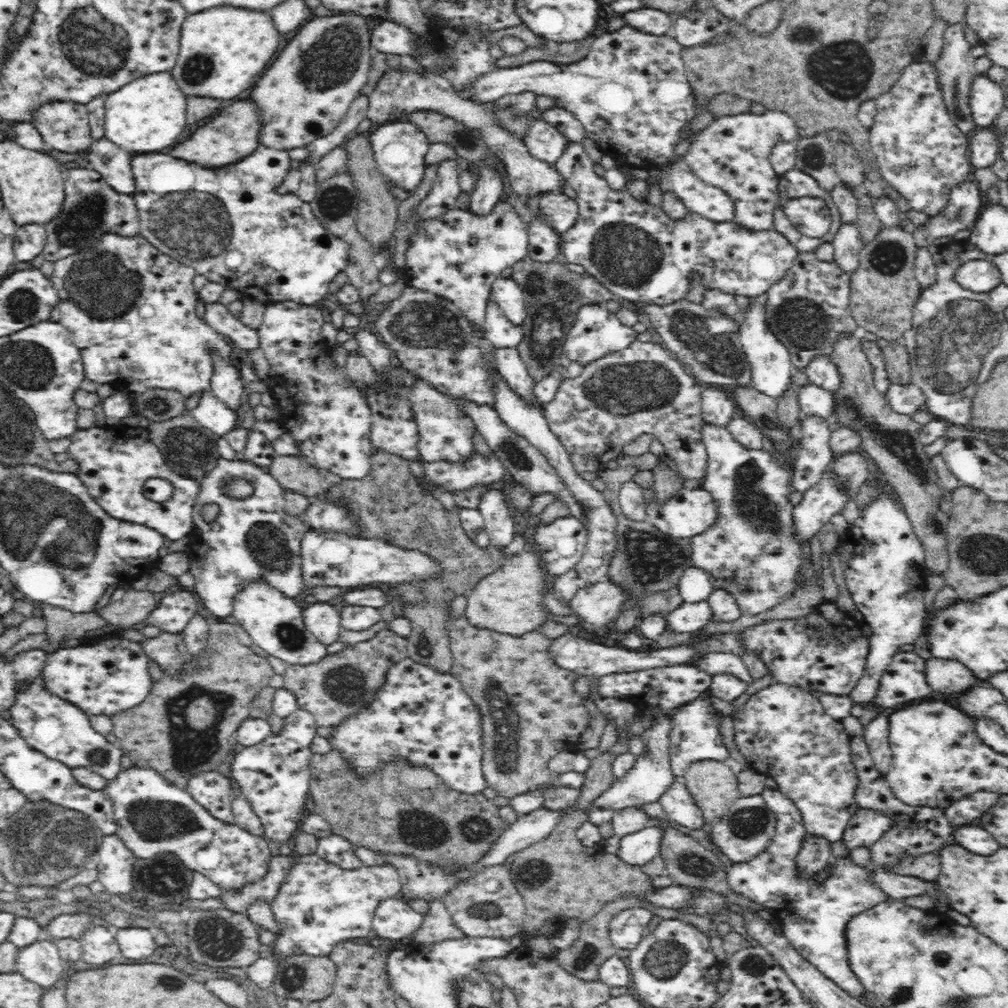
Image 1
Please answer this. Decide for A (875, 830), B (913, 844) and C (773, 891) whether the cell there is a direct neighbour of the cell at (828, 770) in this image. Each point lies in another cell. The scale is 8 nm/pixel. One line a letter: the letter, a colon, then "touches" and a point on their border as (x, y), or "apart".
A: touches (849, 821)
B: touches (857, 773)
C: touches (796, 807)

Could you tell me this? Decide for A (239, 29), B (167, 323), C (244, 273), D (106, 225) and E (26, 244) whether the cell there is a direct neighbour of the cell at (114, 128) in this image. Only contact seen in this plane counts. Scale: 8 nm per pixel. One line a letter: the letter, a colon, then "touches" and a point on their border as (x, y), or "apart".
A: touches (177, 85)
B: apart
C: touches (146, 152)
D: apart
E: apart

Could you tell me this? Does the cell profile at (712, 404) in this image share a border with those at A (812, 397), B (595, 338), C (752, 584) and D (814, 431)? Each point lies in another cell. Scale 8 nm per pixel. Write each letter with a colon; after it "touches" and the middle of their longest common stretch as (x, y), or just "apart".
A: apart
B: apart
C: touches (714, 422)
D: apart

